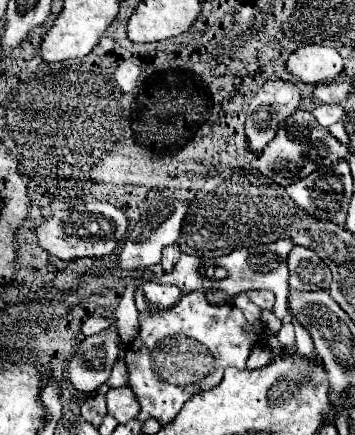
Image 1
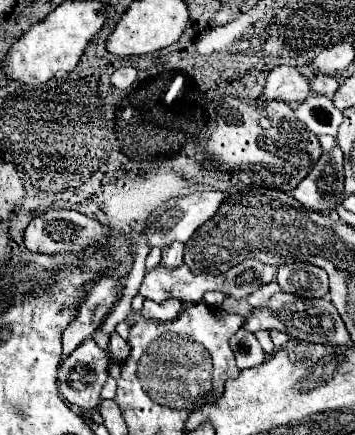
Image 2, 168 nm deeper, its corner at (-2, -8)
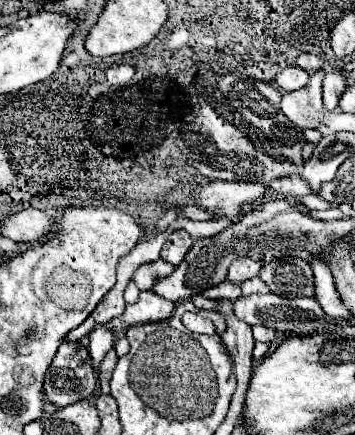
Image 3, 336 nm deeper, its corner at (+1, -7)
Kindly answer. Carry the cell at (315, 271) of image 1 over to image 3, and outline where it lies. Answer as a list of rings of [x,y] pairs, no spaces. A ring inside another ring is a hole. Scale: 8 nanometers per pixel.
[[[272,259],[258,273],[272,293],[282,297],[312,297],[314,273],[302,259]]]

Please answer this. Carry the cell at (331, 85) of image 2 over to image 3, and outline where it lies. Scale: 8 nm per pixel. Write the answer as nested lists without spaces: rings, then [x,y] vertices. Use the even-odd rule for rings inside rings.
[[[300,55],[298,57],[298,61],[296,61],[296,65],[300,67],[300,69],[304,69],[306,73],[316,73],[318,69],[322,69],[322,59],[320,57],[316,57],[316,55]]]

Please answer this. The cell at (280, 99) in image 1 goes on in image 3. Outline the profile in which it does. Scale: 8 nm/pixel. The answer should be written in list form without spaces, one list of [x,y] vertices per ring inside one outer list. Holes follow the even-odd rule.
[[[286,67],[276,75],[274,85],[278,91],[296,91],[298,87],[306,87],[308,79],[310,75],[300,67]]]

